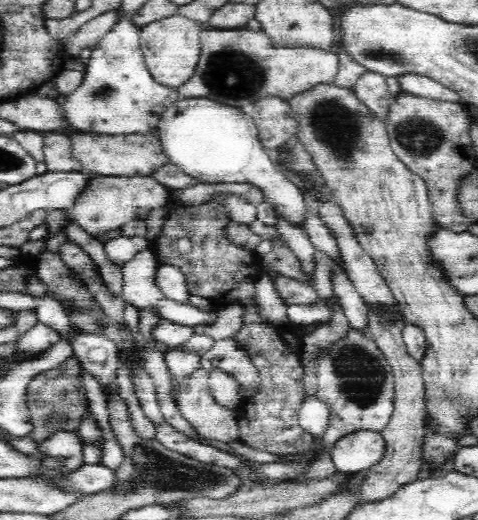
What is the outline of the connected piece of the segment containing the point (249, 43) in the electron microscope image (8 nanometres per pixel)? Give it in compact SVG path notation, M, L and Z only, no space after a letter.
M206 27L200 33L200 57L193 75L181 83L178 92L183 97L205 98L223 105L240 108L245 103L273 97L285 101L294 95L308 92L320 85L333 84L340 68L341 57L336 49L321 49L306 46L274 46L269 36L261 29L248 30L247 27L221 29Z

